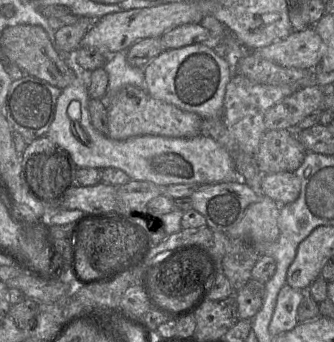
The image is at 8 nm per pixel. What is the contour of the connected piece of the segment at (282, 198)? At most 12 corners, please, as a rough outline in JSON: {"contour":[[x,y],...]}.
{"contour":[[294,172],[262,175],[262,192],[280,205],[294,202],[301,180]]}

